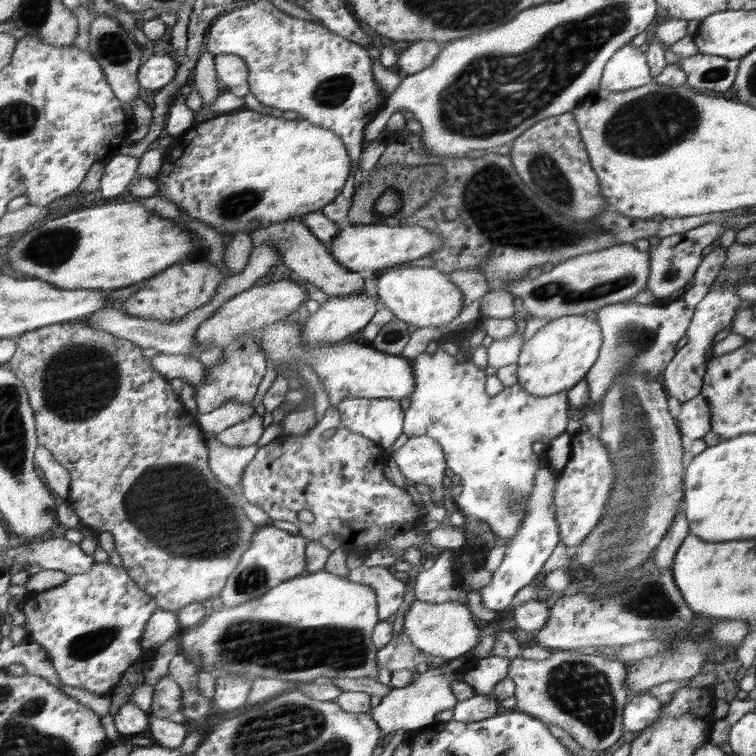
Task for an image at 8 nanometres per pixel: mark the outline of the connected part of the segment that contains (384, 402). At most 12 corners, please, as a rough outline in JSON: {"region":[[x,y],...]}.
{"region":[[344,398],[348,430],[389,448],[403,433],[392,398]]}

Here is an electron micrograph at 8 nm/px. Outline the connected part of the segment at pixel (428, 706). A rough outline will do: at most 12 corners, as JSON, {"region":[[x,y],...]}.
{"region":[[430,667],[369,714],[385,735],[453,709],[450,673]]}

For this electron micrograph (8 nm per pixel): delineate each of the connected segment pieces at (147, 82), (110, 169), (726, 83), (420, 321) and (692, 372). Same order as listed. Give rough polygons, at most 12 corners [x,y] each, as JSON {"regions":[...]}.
{"regions":[[[152,56],[138,72],[148,90],[166,86],[176,74],[176,59]],[[116,155],[107,164],[100,194],[114,200],[126,190],[140,159]],[[665,50],[696,92],[728,95],[739,59]],[[435,267],[392,268],[374,295],[395,318],[442,328],[464,307]],[[716,282],[662,374],[681,403],[701,394],[706,352],[745,304]]]}

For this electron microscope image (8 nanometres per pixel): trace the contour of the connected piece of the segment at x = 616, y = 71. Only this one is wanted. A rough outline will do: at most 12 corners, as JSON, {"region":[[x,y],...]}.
{"region":[[623,46],[607,62],[610,92],[652,82],[644,48]]}

